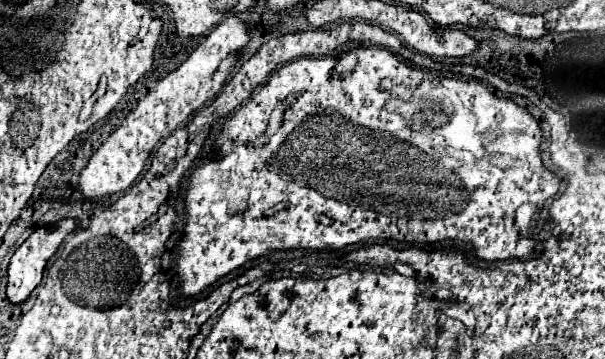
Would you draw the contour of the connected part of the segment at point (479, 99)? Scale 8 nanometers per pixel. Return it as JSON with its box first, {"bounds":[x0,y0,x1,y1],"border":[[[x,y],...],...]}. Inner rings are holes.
{"bounds":[175,47,559,295],"border":[[[377,47],[359,49],[357,57],[359,57],[359,65],[351,73],[347,73],[343,79],[335,77],[333,73],[333,67],[337,63],[333,57],[323,57],[323,59],[303,57],[303,59],[291,61],[283,65],[281,69],[277,69],[271,75],[271,79],[259,91],[255,91],[251,99],[225,123],[223,131],[217,135],[217,141],[215,141],[217,153],[221,157],[213,157],[205,165],[201,165],[201,169],[195,169],[191,175],[191,183],[187,187],[187,197],[185,197],[187,225],[185,225],[185,235],[181,239],[181,245],[179,245],[179,257],[175,261],[175,269],[181,281],[181,293],[197,295],[205,287],[221,279],[223,275],[275,249],[293,249],[293,247],[341,249],[345,245],[361,243],[369,239],[393,239],[401,243],[439,243],[445,239],[459,239],[459,241],[473,243],[475,255],[485,261],[529,257],[529,253],[533,251],[533,241],[521,239],[519,229],[515,227],[515,211],[523,203],[541,205],[543,201],[547,201],[559,191],[559,177],[547,171],[541,163],[539,123],[523,107],[519,107],[511,99],[495,97],[479,81],[473,81],[473,79],[465,81],[465,79],[455,79],[455,77],[439,79],[431,75],[429,71],[423,71],[413,65],[405,65],[387,49],[377,49]],[[381,79],[389,79],[391,89],[379,91],[377,85]]]}

